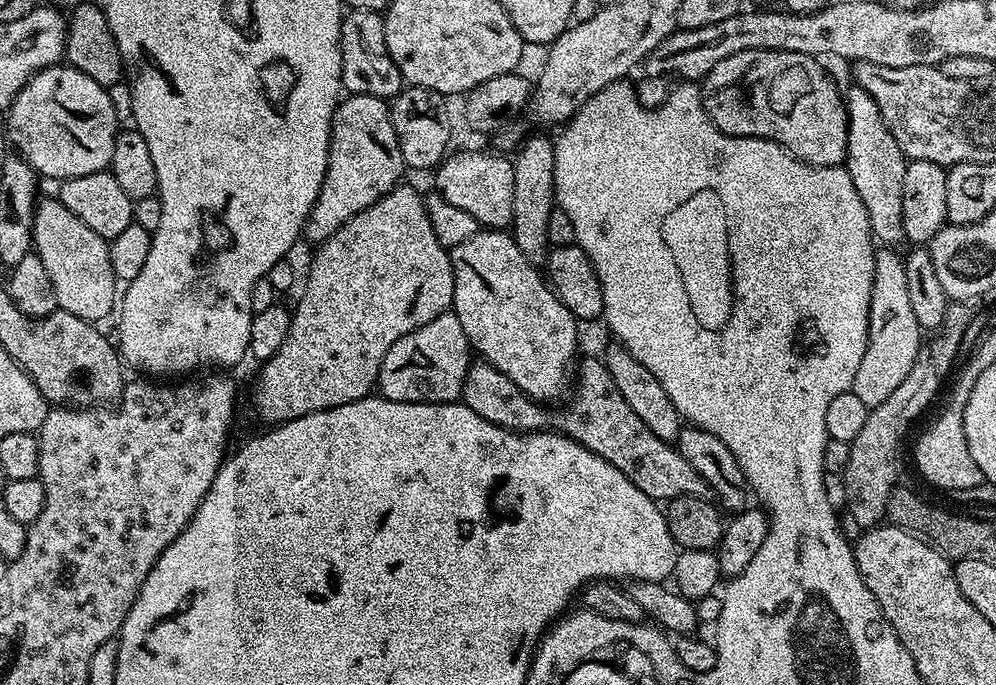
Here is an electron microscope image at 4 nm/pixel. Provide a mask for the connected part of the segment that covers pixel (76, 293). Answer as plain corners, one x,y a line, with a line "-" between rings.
58,198
41,199
30,220
32,244
50,274
57,305
63,311
89,322
101,322
113,315
118,304
118,281
110,266
109,241
104,240
86,222
78,222

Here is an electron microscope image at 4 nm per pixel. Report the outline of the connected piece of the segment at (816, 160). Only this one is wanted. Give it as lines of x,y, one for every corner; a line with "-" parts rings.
758,50
737,84
724,84
732,76
732,64
714,66
702,81
700,97
706,114
727,136
751,136
773,140
786,151
815,164
835,168
848,159
850,129
848,105
832,76
815,56
797,52

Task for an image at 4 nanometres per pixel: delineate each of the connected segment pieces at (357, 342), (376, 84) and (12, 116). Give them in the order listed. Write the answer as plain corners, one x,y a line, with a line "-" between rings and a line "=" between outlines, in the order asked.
397,186
388,191
385,196
370,206
362,210
350,222
346,222
335,234
325,240
311,257
312,269
308,272
308,281
304,284
304,293
300,296
296,308
292,312
292,325
290,334
286,334
286,342
282,342
280,349
275,352
270,359
263,361
259,365
260,377
256,380
256,412
265,420
265,425
275,426
283,424
285,420
302,418
306,414
321,412
334,406
349,404
355,400
361,400
369,395
377,387
380,378
380,367
382,358
386,358
386,350
398,342
406,334
418,330
418,326
426,326
434,318
438,318
443,312
449,311
454,298
454,274
452,273
452,257
449,249
443,248
434,234
434,228
430,226
430,218
424,209
424,196
416,193
412,188
=
358,8
343,13
340,22
340,53
342,88
345,93
394,98
401,92
402,77
390,58
390,50
386,50
384,19
380,12
367,12
=
57,66
42,70
16,95
16,101
7,109
8,136
17,153
27,160
30,167
41,177
49,176
55,182
63,182
71,176
94,174
105,171
114,158
114,142
118,121
114,102
108,89
94,82
86,74
71,66

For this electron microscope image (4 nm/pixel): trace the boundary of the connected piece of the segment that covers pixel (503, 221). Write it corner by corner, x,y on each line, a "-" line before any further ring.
460,152
457,156
450,156
439,165
435,173
440,183
440,195
446,198
446,202
450,202
450,206
466,210
466,214
470,214
477,225
488,230
507,229
514,214
513,161
503,160
500,156
487,156
484,152

